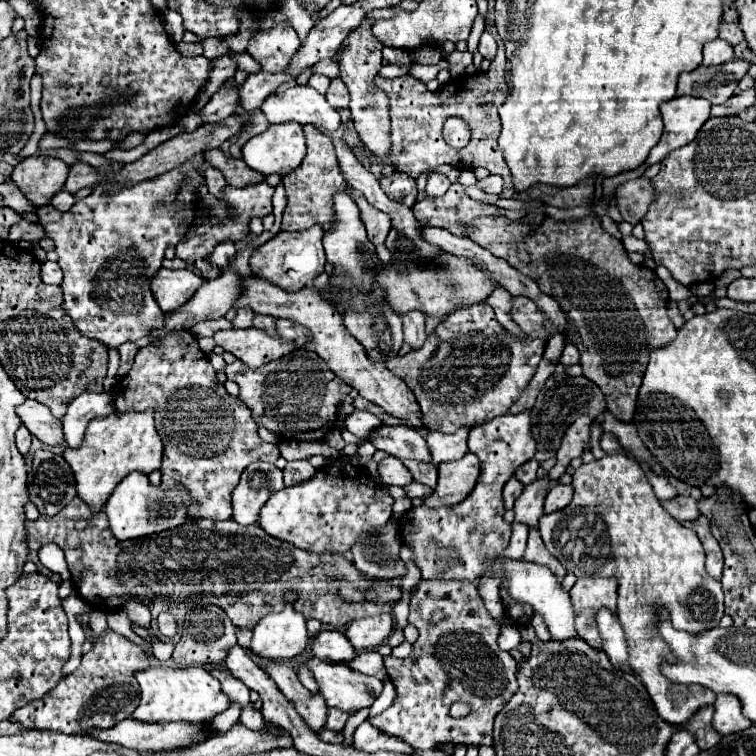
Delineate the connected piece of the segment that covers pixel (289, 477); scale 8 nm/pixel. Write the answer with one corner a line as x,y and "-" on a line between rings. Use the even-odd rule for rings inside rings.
306,459
288,461
284,469
284,483
294,485
294,481
304,481
306,477
312,477
312,473
316,473
316,469

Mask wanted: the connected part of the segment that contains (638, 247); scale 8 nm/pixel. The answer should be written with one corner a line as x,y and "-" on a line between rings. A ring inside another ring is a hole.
632,235
624,237
622,243
625,249
628,249
628,252
638,252
645,253
647,249
647,243
644,239
636,239

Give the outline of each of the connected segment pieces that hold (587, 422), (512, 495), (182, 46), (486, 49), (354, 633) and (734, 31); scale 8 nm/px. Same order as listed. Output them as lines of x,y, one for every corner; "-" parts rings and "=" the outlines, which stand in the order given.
578,417
564,433
562,437
562,443
560,443
560,449
556,453
556,465
550,469
550,477
552,481
556,481
564,471
566,467
570,465
570,461
574,457
580,457
586,449
586,443
590,439
590,427
592,427
592,419
590,417
=
516,477
508,479
508,483
504,485
504,505
506,505
506,509
512,509
516,497
522,493
522,489
524,489
524,485
520,485
520,481
=
180,41
180,43
176,43
176,49
180,49
180,53
186,55
186,57
202,55
202,45
200,45
200,43
186,43
186,41
=
484,31
482,33
482,37
480,37
480,45
478,45
478,51
482,53
482,57
484,59
494,59
494,55
496,55
496,41
494,41
494,37
488,33
488,31
=
382,613
374,617
364,617
356,619
348,625
346,637
354,645
356,651
366,651
366,649
376,649
382,641
386,641
392,633
392,615
=
722,23
720,25
720,37
724,39
724,41
728,41
730,45
738,45
742,39
744,39
744,33
742,33
742,29
736,25
736,23

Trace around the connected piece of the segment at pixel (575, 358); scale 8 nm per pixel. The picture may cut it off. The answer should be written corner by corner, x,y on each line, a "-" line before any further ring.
566,343
564,351
562,351
562,357
560,357
560,363
562,363
564,367
572,367
572,365
576,365
578,361
580,361
580,353
578,353
576,345
574,345
574,343

